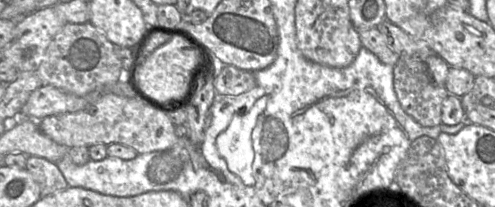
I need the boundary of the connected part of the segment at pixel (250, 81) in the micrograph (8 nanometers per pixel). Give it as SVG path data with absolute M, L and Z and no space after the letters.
M217 64L214 88L218 95L240 95L256 86L254 73L232 65Z

